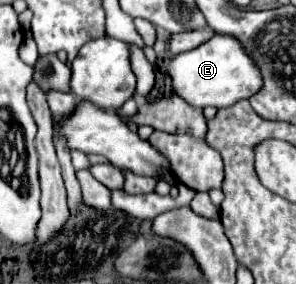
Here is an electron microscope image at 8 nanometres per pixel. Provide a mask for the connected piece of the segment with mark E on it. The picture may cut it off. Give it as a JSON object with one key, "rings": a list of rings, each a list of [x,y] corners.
{"rings":[[[215,35],[197,49],[175,55],[169,65],[169,75],[173,81],[173,91],[189,101],[189,105],[201,109],[209,105],[219,109],[231,107],[235,101],[249,99],[263,87],[263,75],[259,67],[233,35]]]}

